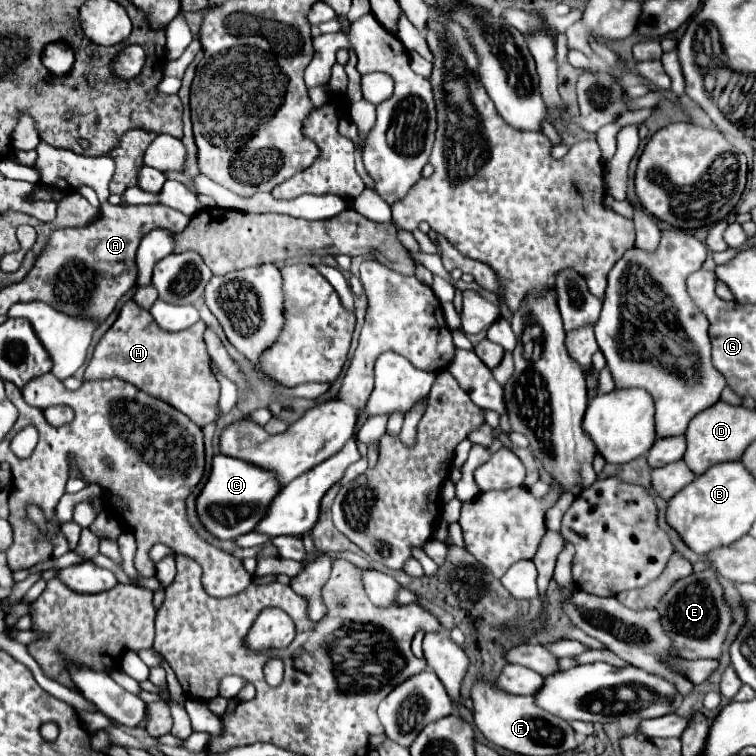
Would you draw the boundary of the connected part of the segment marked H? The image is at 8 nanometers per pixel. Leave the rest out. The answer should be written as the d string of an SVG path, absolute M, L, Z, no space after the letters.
M128 300L120 310L118 320L96 344L96 352L86 368L84 380L120 378L124 382L132 382L138 390L144 390L186 414L194 424L206 426L220 416L220 384L210 370L210 358L202 338L204 330L206 324L200 320L186 330L166 332L154 322L146 308Z

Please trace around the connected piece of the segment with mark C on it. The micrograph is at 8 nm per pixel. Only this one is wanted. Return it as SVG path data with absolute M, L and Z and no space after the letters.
M218 454L212 462L212 474L196 502L198 516L206 530L212 532L216 538L234 540L254 530L254 526L266 516L266 510L270 508L274 496L278 496L278 490L282 490L282 484L272 470Z

